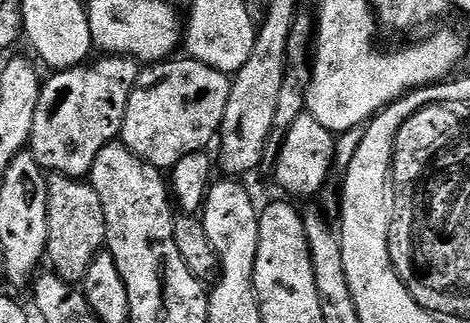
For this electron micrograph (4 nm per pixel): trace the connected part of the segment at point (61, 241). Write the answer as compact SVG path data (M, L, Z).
M51 174L46 179L48 216L46 220L46 259L51 262L52 273L71 285L80 283L89 264L104 249L107 239L105 212L101 208L101 196L90 181L67 178L63 174Z

